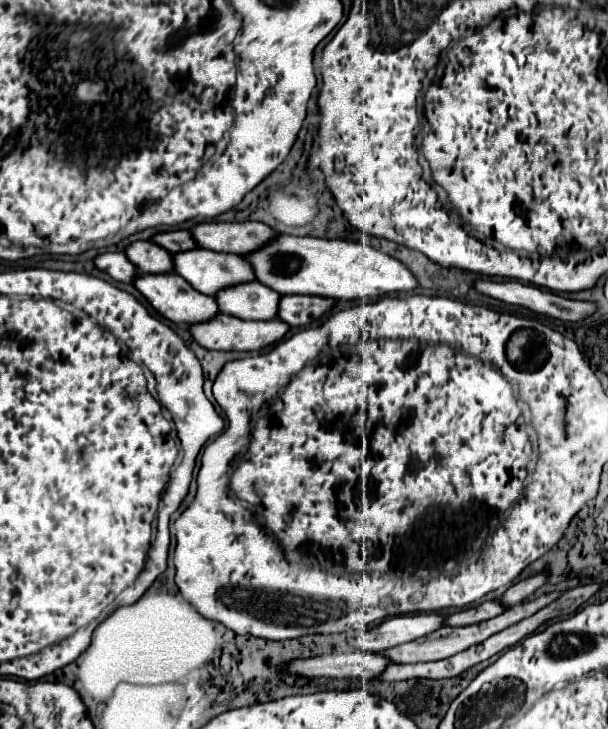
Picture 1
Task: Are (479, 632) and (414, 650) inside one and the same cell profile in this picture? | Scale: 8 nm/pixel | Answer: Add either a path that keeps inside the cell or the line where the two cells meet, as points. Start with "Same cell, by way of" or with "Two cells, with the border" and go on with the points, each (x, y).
Same cell, by way of (448, 642)

